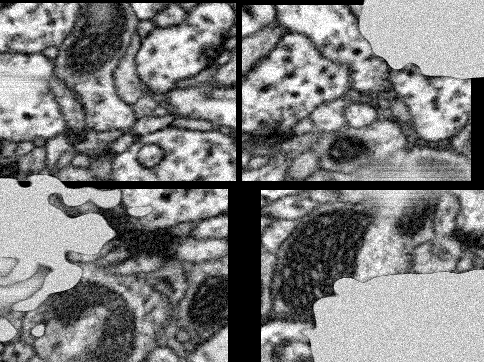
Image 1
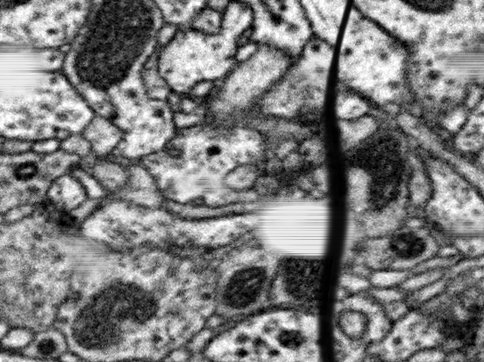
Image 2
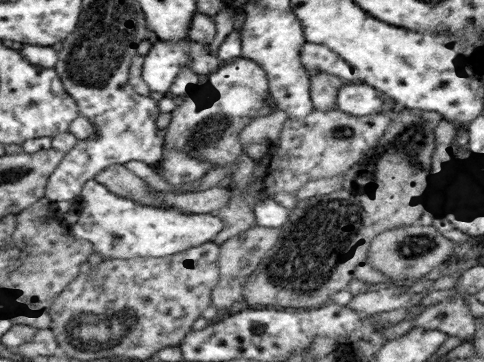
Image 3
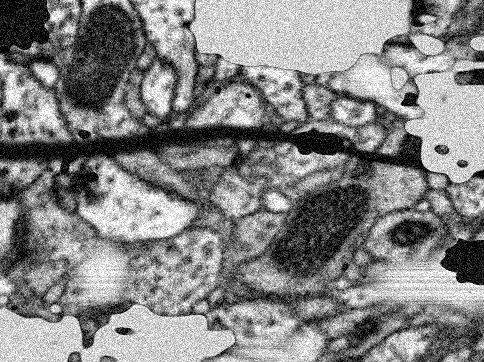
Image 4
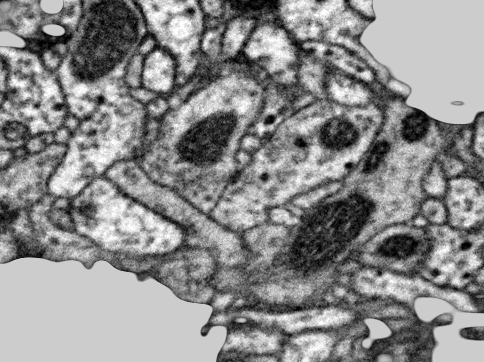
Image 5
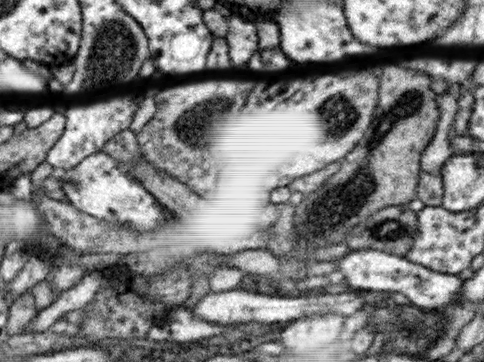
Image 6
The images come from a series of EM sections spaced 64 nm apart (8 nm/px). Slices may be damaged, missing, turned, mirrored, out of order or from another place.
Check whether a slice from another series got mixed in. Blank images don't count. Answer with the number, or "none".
none

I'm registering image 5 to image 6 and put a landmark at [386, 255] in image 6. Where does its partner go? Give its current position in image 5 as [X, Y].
[387, 269]

